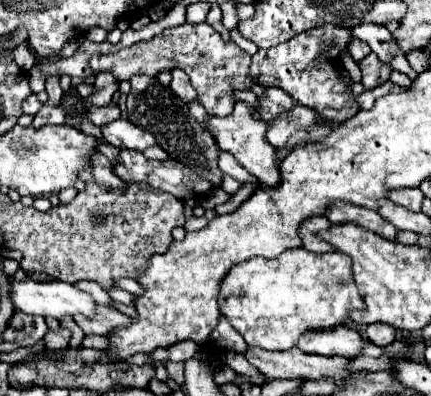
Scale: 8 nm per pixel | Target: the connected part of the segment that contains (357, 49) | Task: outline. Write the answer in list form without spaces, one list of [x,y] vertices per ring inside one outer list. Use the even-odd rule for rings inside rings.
[[[353,38],[353,40],[349,42],[349,52],[351,52],[351,56],[355,58],[355,62],[359,62],[359,60],[361,60],[361,58],[365,58],[371,50],[369,50],[369,46],[365,46],[365,42],[361,42],[361,40]]]

